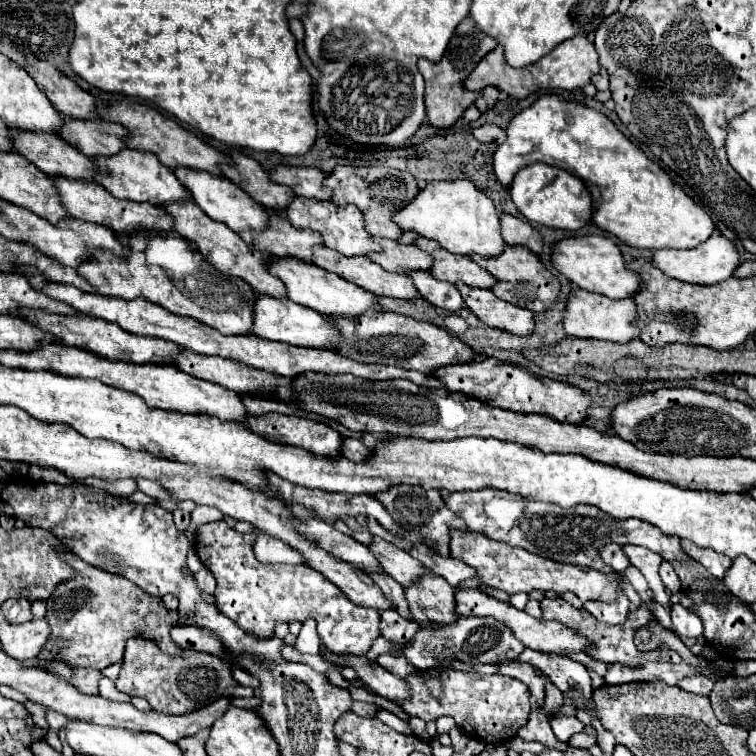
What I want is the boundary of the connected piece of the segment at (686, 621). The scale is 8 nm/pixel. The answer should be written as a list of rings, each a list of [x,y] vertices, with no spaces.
[[[672,605],[672,623],[682,637],[700,637],[702,635],[700,617],[694,611],[684,609],[682,605]]]

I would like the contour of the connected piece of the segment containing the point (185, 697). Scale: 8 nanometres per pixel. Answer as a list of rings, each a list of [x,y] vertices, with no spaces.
[[[132,637],[126,643],[122,669],[116,679],[118,691],[130,697],[142,697],[150,703],[154,711],[166,715],[184,715],[192,713],[208,703],[216,701],[216,697],[250,697],[254,695],[252,687],[240,685],[232,677],[234,665],[226,659],[220,659],[210,653],[186,649],[182,655],[166,655],[156,647],[154,641],[144,637]]]

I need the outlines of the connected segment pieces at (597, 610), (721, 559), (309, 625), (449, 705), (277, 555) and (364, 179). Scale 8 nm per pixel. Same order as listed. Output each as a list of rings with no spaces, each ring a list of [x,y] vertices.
[[[622,593],[618,595],[618,599],[614,603],[604,603],[604,601],[586,601],[584,609],[590,611],[596,619],[610,623],[610,625],[618,625],[624,623],[628,617],[628,597]]]
[[[682,539],[682,549],[692,557],[692,559],[696,559],[698,563],[702,563],[714,577],[718,577],[718,579],[722,579],[724,577],[724,573],[730,569],[730,565],[732,565],[732,559],[730,557],[726,557],[726,555],[722,555],[722,553],[716,553],[714,549],[702,549],[702,547],[698,547],[698,545],[694,545],[694,543],[690,543],[688,539]]]
[[[312,619],[302,625],[302,631],[298,635],[298,641],[296,641],[294,649],[298,653],[318,653],[320,651],[320,639],[318,639],[316,625],[312,623]]]
[[[426,669],[432,677],[438,677],[444,681],[444,693],[440,697],[434,697],[424,679],[420,675],[406,677],[406,683],[410,683],[410,699],[406,703],[398,703],[402,711],[406,711],[412,717],[420,717],[422,721],[436,721],[442,715],[450,715],[456,719],[456,725],[472,735],[478,735],[482,741],[490,745],[498,745],[502,741],[508,741],[516,735],[520,727],[526,725],[528,713],[530,713],[530,691],[528,687],[506,675],[482,675],[476,671],[456,671],[456,669]]]
[[[258,533],[254,543],[254,553],[260,563],[288,563],[288,565],[308,565],[302,553],[280,539],[274,539],[266,533]]]
[[[346,165],[336,167],[326,177],[324,187],[332,191],[332,203],[336,205],[352,203],[362,211],[364,227],[370,235],[388,237],[388,239],[398,239],[402,235],[402,229],[392,221],[392,213],[402,209],[406,203],[410,203],[414,195],[418,195],[420,191],[416,179],[406,171],[398,171],[390,167],[346,167]]]

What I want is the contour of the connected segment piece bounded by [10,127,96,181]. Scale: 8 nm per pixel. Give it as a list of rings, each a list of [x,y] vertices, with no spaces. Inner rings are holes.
[[[12,127],[10,133],[14,135],[14,149],[40,167],[42,173],[92,181],[92,175],[96,173],[92,161],[64,139],[56,135],[34,135],[34,131],[18,131]]]

